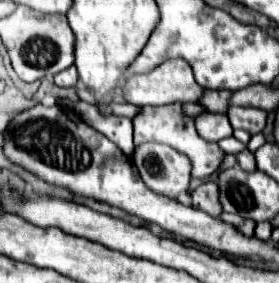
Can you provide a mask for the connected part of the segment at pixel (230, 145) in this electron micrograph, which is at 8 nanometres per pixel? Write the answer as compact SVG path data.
M234 136L220 140L220 142L218 142L218 146L220 146L220 148L222 148L226 154L238 154L238 152L242 152L242 150L246 148L246 144L238 142Z

